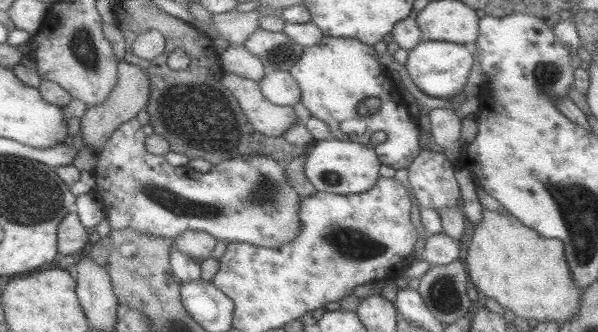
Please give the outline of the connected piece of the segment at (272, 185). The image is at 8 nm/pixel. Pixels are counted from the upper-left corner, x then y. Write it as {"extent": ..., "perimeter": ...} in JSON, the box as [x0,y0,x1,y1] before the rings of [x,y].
{"extent":[92,118,302,248],"perimeter":[[[134,118],[120,125],[100,149],[98,164],[92,171],[96,186],[94,192],[107,212],[111,230],[131,228],[142,234],[175,240],[188,230],[204,231],[218,242],[243,242],[254,246],[278,248],[290,242],[301,229],[299,204],[302,196],[290,186],[284,164],[264,156],[240,156],[213,165],[208,172],[196,172],[189,165],[174,167],[165,156],[148,152],[142,124]]]}

